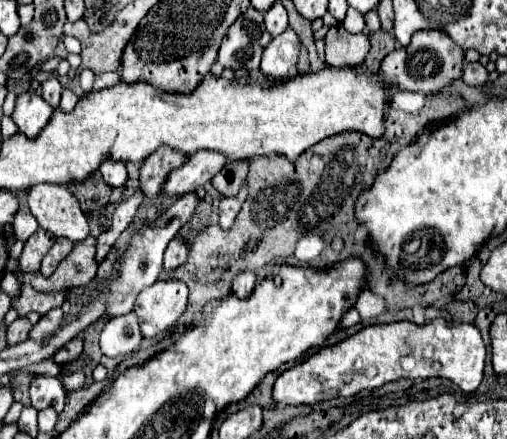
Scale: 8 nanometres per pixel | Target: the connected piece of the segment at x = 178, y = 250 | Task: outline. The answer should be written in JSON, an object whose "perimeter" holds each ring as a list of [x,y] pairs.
{"perimeter":[[[174,238],[168,248],[166,248],[166,254],[164,254],[164,272],[174,272],[176,268],[180,268],[186,260],[186,254],[188,254],[188,246],[184,240],[180,238]]]}

